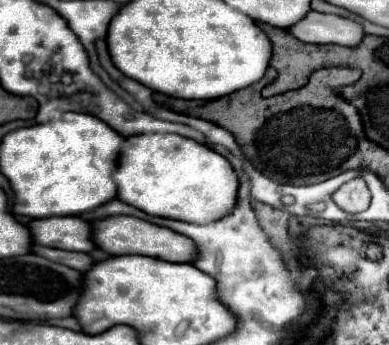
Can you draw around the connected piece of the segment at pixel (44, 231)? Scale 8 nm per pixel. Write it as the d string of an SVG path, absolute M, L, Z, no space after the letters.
M81 217L35 219L29 223L29 229L37 245L65 249L65 251L81 251L81 253L91 253L95 249L91 237L93 227L89 221Z

